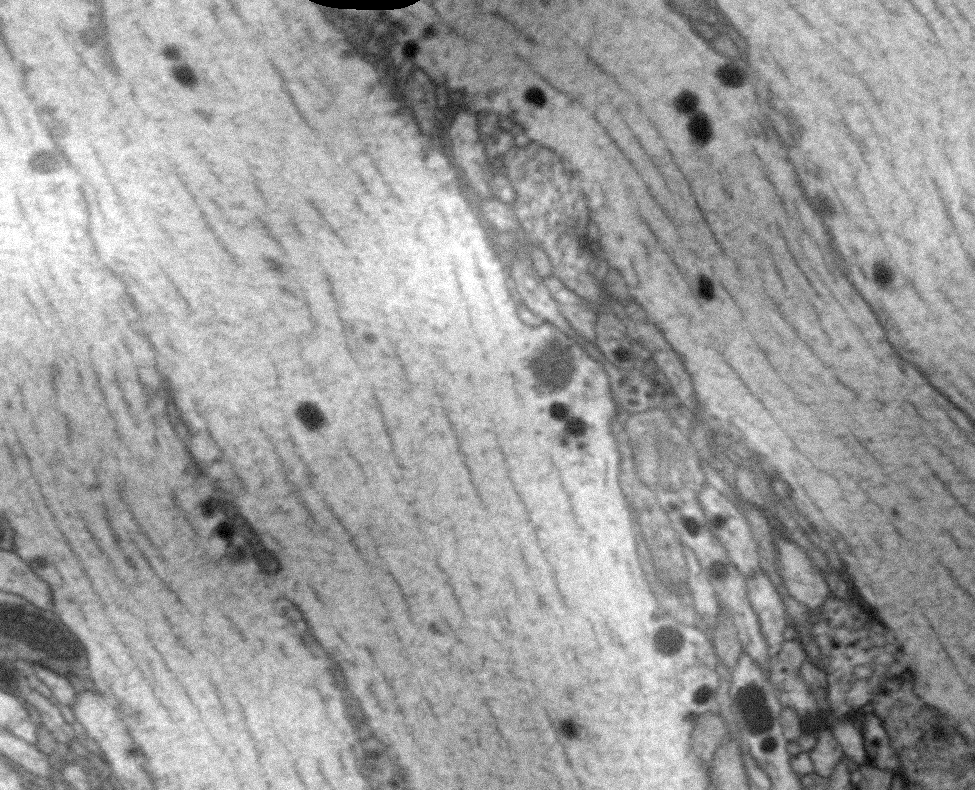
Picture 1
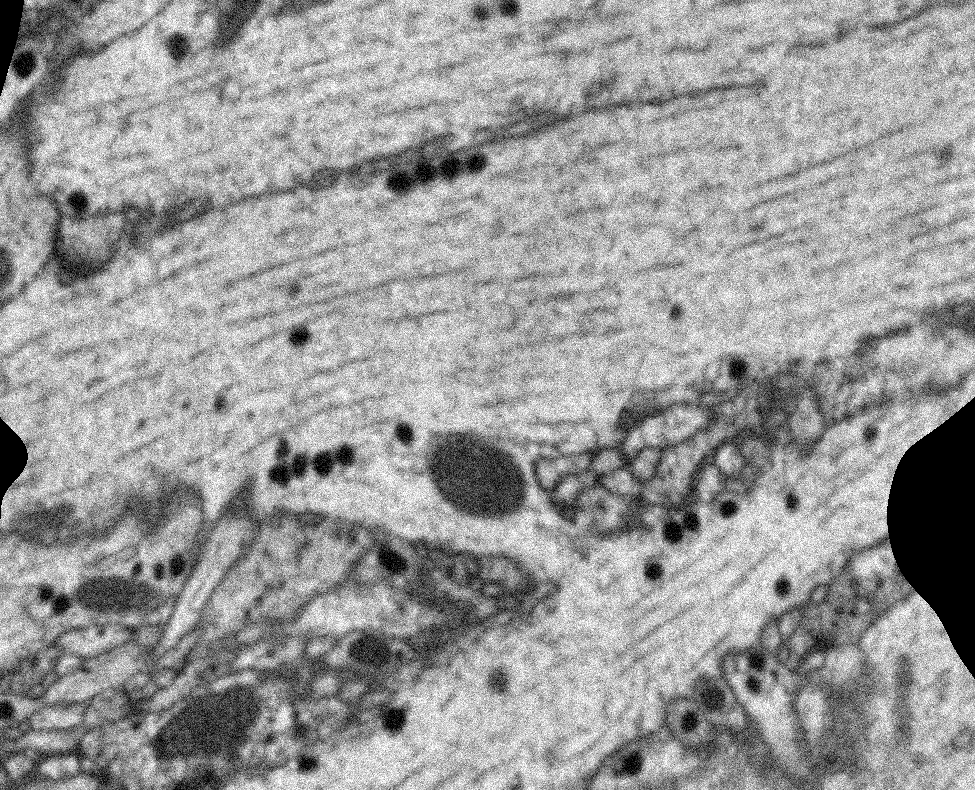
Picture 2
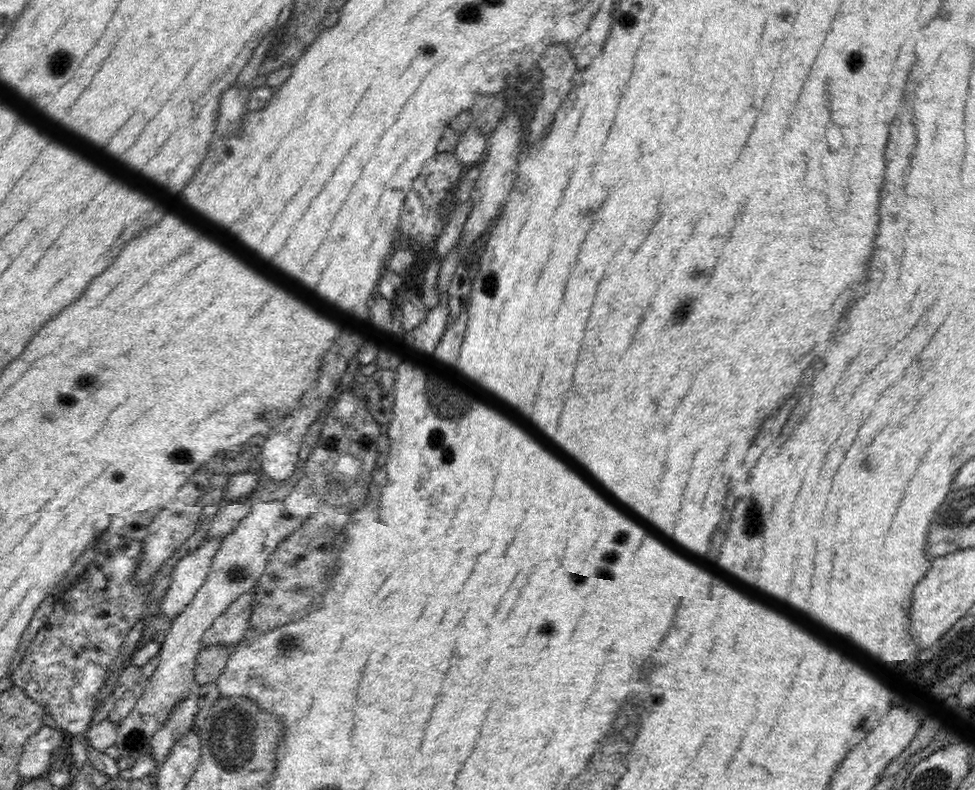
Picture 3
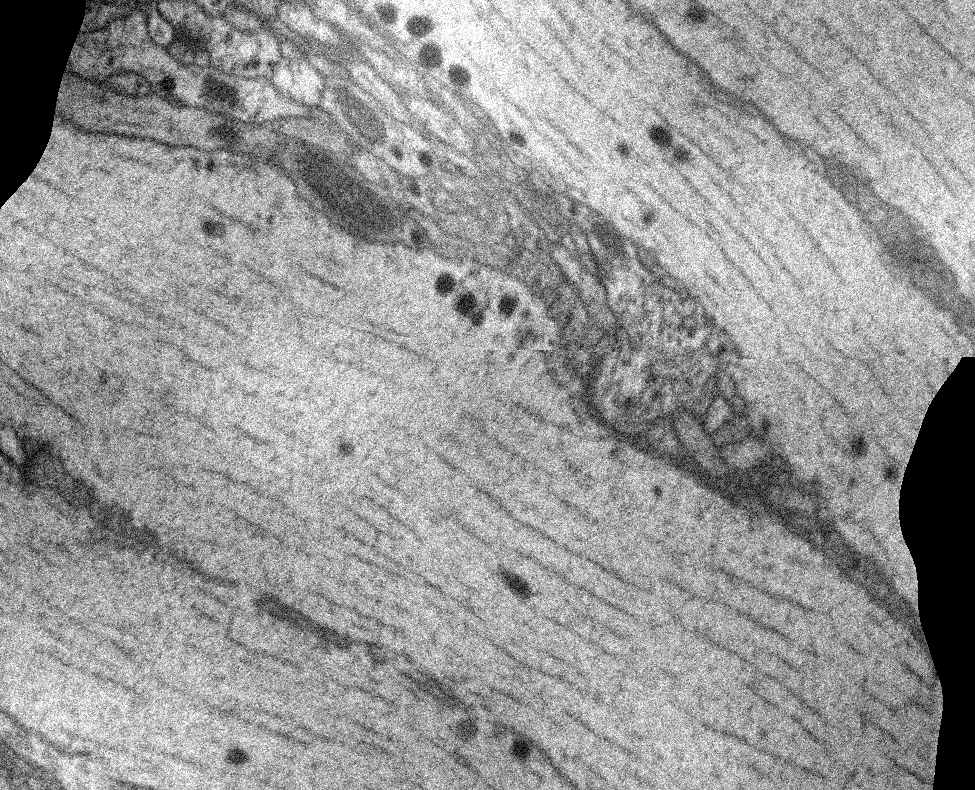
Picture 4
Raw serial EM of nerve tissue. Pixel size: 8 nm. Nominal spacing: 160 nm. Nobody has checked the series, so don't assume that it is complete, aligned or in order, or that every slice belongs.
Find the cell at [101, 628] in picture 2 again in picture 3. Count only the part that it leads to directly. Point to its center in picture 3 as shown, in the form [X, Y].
[176, 771]

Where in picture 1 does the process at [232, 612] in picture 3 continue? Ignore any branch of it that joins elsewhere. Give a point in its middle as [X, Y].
[703, 598]

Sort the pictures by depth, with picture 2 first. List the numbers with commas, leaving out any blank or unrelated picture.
2, 3, 1, 4

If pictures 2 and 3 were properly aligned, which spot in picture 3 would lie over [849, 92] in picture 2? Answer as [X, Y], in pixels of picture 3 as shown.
[833, 86]

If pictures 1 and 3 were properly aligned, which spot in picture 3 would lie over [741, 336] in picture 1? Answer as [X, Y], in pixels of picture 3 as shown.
[261, 314]

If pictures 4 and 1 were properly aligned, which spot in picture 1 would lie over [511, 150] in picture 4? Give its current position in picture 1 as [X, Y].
[716, 413]

